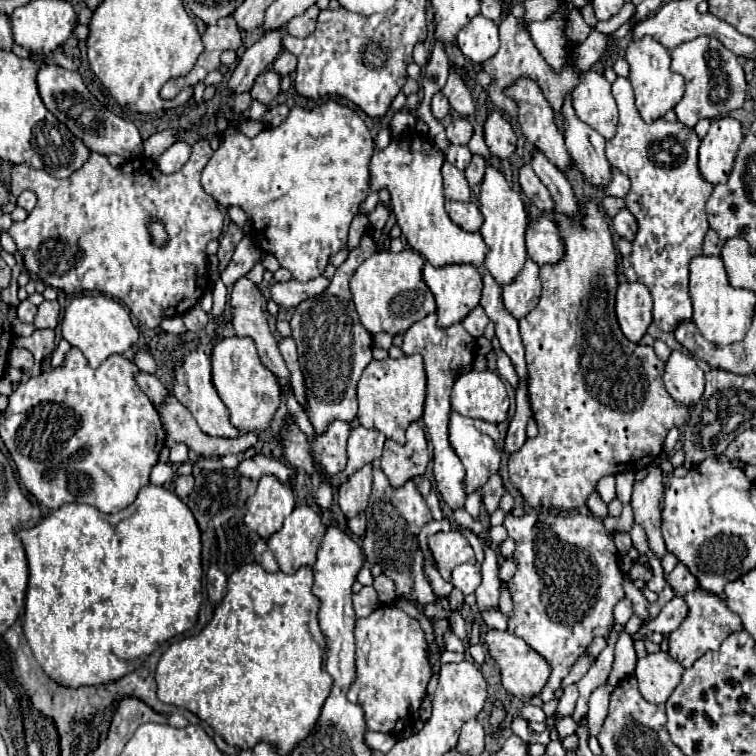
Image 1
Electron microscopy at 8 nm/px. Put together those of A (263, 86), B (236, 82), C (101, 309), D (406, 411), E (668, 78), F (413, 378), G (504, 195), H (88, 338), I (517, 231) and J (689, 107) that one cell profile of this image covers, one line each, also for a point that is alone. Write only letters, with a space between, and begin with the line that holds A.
A
B
C H
D F
E
G I
J

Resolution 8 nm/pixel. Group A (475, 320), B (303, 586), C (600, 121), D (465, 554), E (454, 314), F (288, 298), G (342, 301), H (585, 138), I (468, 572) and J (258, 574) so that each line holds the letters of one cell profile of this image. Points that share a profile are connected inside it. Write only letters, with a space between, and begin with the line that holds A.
A
B J
C
D
E
F
G
H
I

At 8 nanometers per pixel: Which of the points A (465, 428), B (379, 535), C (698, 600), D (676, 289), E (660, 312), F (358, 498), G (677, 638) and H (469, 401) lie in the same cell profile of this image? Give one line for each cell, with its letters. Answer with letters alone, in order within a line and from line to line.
A
B
C G
D E
F
H

